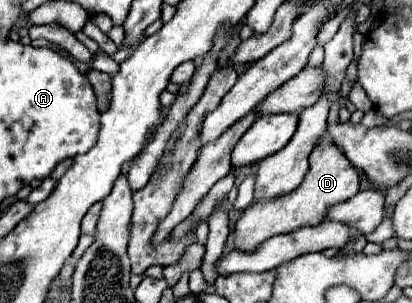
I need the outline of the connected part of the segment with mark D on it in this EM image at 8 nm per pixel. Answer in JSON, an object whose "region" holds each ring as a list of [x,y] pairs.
{"region":[[[317,145],[309,155],[309,171],[303,183],[299,185],[299,189],[271,203],[257,201],[243,211],[241,219],[235,223],[233,249],[239,249],[243,253],[253,253],[263,241],[267,241],[273,235],[291,233],[307,225],[319,225],[327,217],[327,207],[351,199],[357,191],[359,191],[359,173],[347,161],[343,151],[337,145]]]}

